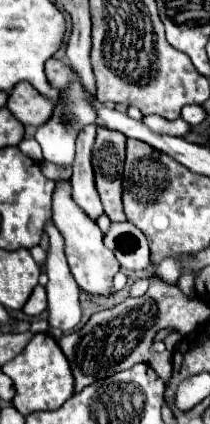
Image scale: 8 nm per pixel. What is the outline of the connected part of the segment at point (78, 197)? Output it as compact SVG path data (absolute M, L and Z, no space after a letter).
M84 127L76 139L76 159L74 159L74 177L70 179L72 185L72 199L78 207L90 217L98 219L104 215L102 203L98 199L94 187L94 171L92 171L92 145L96 137L96 127Z

